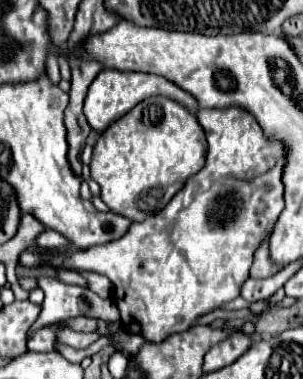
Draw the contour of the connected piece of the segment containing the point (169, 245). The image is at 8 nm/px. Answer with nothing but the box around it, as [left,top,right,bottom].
[20,108,284,342]

